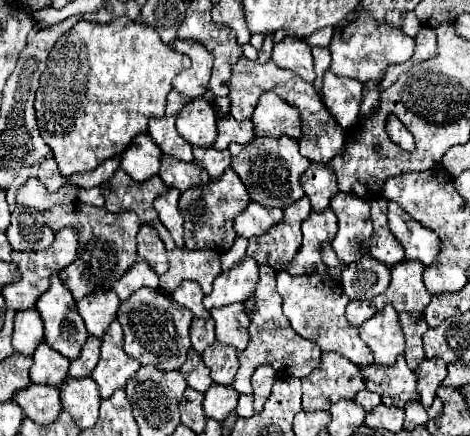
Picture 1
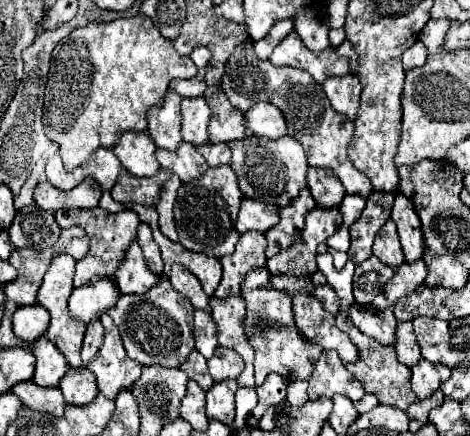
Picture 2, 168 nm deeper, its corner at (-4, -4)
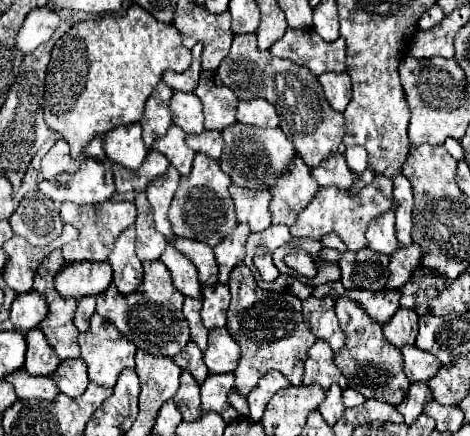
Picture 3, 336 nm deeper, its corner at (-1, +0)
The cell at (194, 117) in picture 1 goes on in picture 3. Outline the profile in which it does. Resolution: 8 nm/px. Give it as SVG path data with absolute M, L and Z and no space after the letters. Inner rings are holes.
M176 91L170 101L170 113L174 123L184 133L200 133L204 131L202 123L202 105L200 99L194 93L182 93Z

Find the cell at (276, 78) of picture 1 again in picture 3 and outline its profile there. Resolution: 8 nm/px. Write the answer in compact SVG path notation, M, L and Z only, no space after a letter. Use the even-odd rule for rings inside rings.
M234 35L232 49L222 61L218 75L238 99L268 99L280 117L280 129L294 143L296 153L306 165L320 165L332 151L338 149L346 133L344 115L334 111L326 101L318 79L306 69L288 59L276 59L270 51L258 51L256 35Z

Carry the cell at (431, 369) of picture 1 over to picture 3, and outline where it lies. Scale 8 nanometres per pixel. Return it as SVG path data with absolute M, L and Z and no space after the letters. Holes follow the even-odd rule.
M404 345L404 349L400 349L404 355L404 371L410 379L410 383L414 381L428 381L430 377L434 377L440 369L440 361L436 361L436 357L428 351L418 349L416 345Z

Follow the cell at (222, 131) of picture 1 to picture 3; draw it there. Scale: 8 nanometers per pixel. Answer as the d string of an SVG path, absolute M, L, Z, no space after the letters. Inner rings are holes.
M202 71L196 95L204 105L204 129L222 131L236 123L236 105L238 99L232 89L222 87L216 71Z

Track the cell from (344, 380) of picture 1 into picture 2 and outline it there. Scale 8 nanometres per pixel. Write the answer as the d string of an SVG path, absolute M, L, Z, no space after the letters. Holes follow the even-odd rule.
M323 351L309 379L309 399L311 401L319 397L333 399L333 395L345 395L351 401L355 401L355 407L359 413L367 413L379 403L375 395L369 395L369 393L365 395L363 385L345 369L343 361L335 351Z

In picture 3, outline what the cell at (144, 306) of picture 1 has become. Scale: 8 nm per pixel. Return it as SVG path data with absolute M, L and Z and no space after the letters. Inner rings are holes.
M146 261L144 281L136 289L136 293L124 295L116 289L116 285L110 285L108 293L96 297L96 313L110 319L118 327L118 331L128 337L128 341L132 341L138 349L154 355L174 357L190 341L188 321L182 315L182 301L184 295L174 289L166 265L162 261Z

